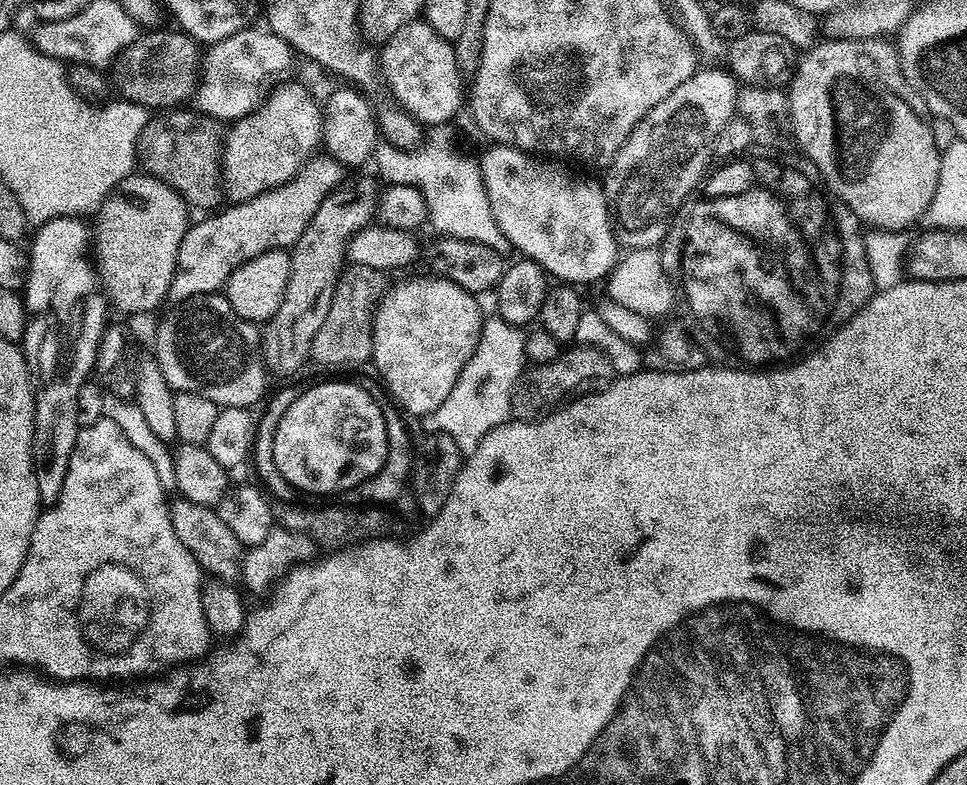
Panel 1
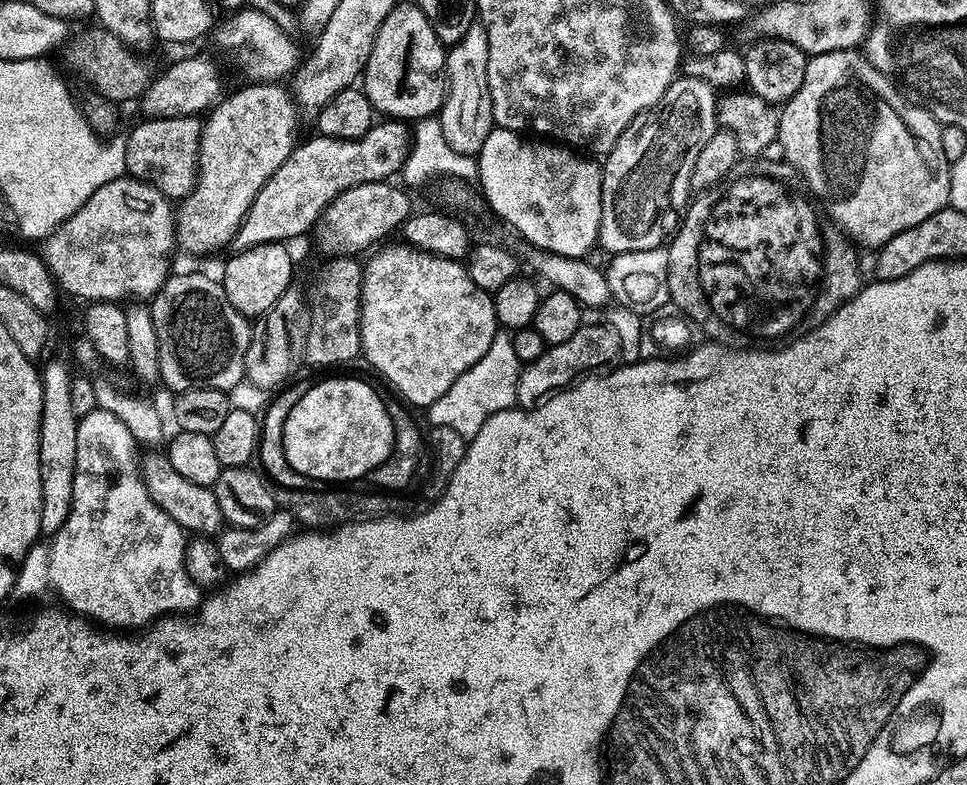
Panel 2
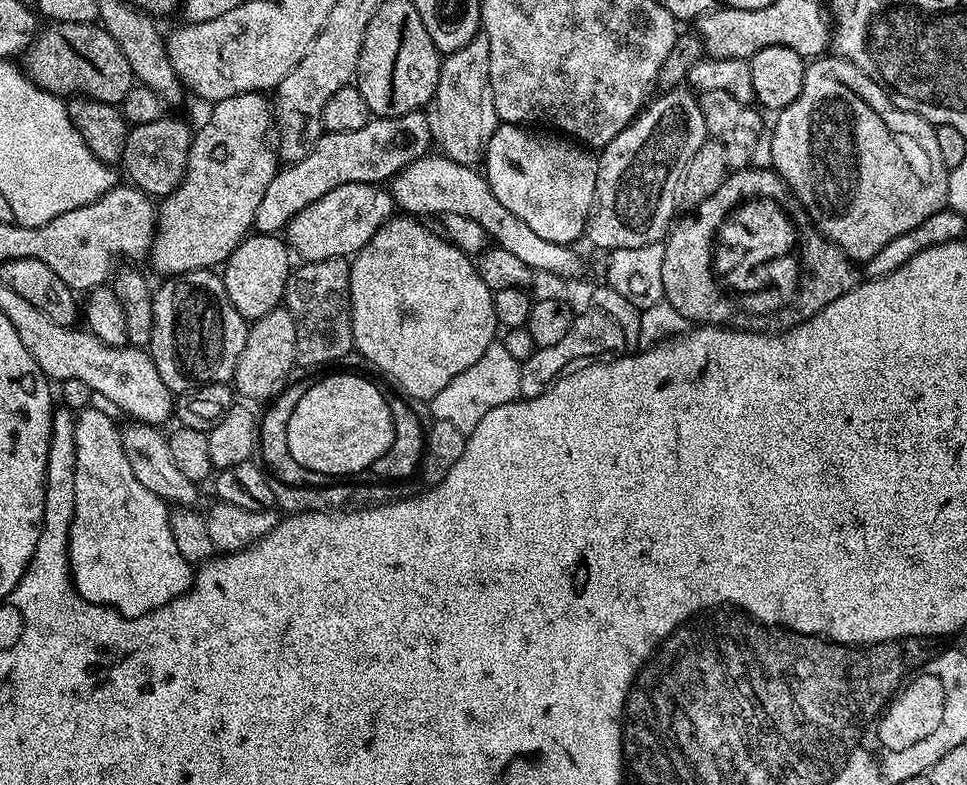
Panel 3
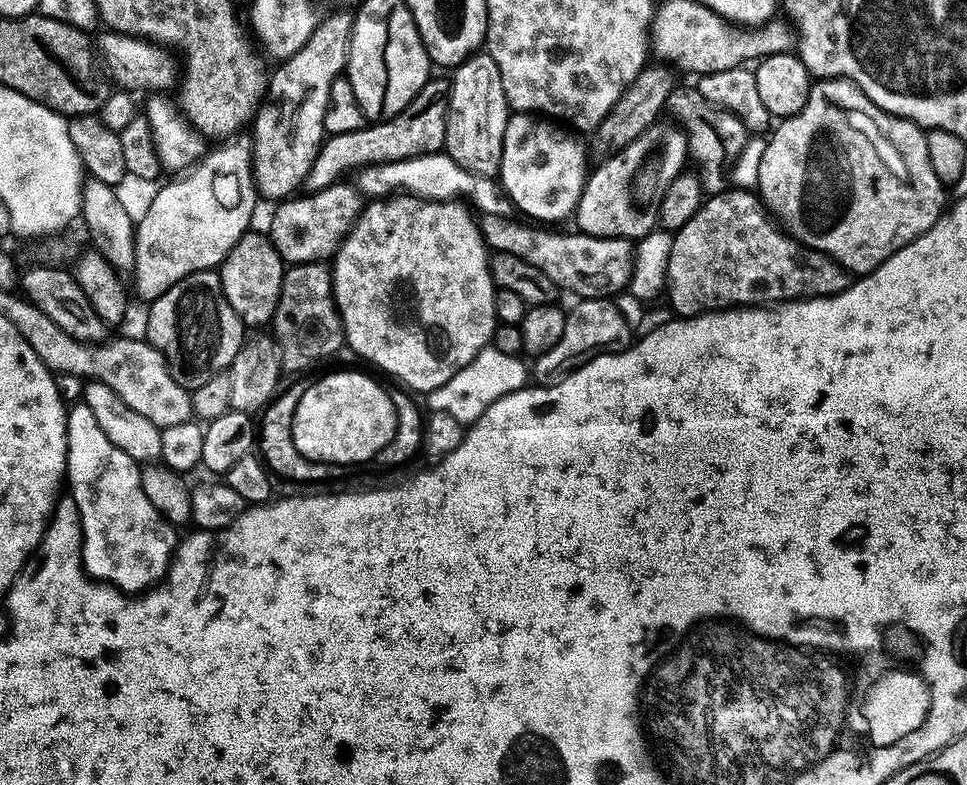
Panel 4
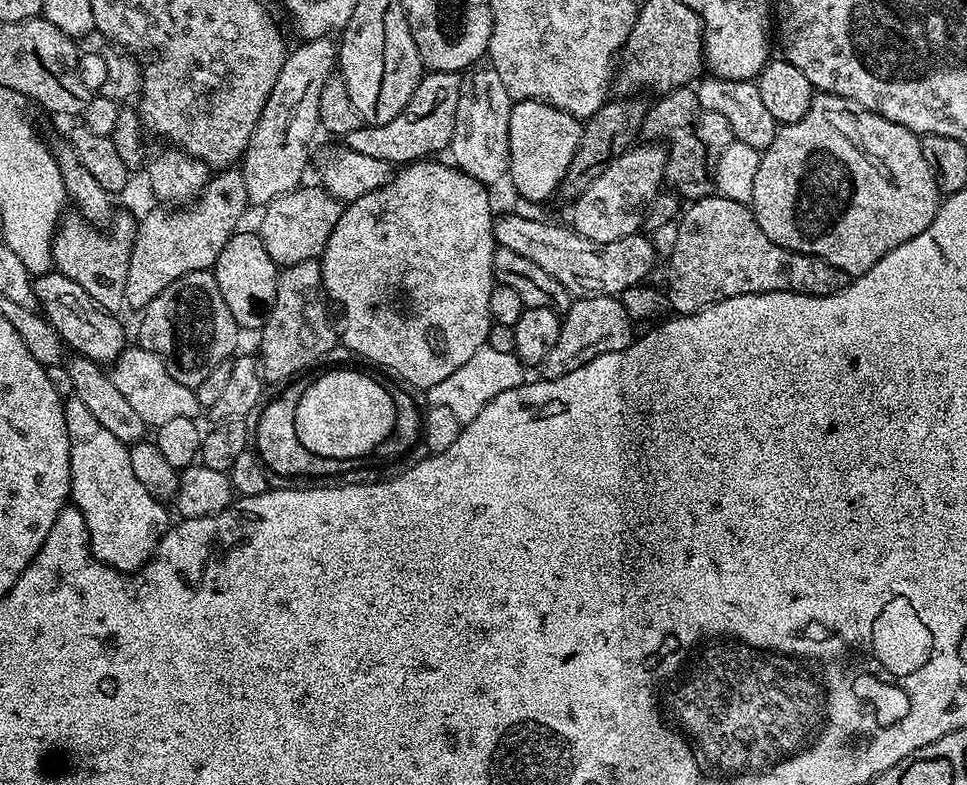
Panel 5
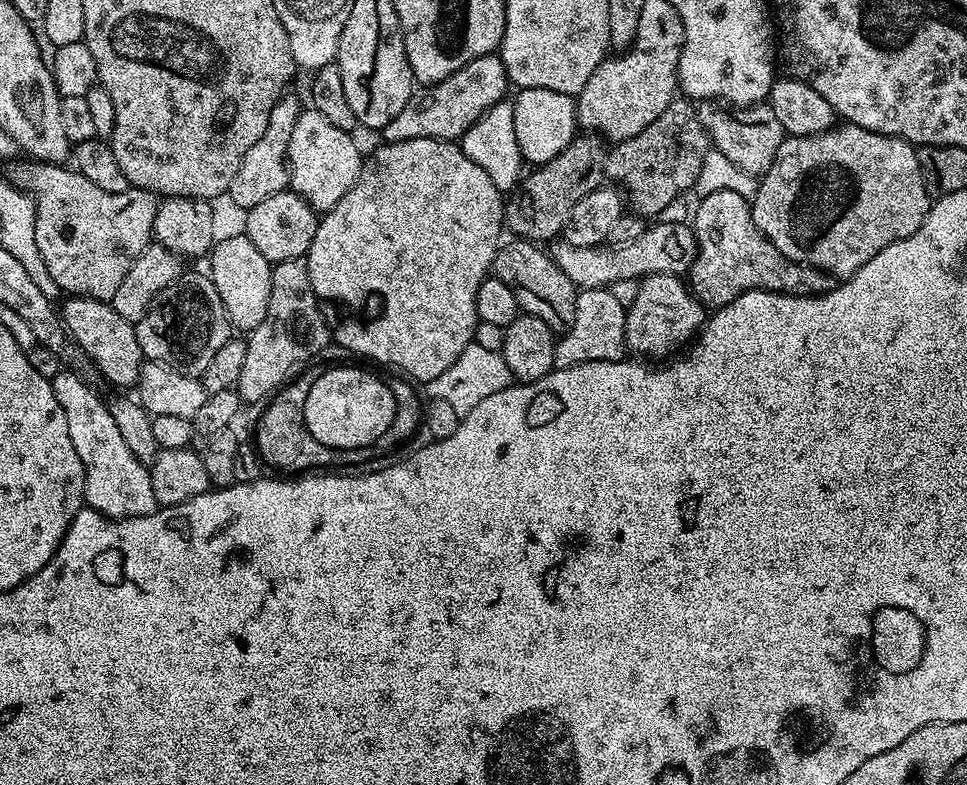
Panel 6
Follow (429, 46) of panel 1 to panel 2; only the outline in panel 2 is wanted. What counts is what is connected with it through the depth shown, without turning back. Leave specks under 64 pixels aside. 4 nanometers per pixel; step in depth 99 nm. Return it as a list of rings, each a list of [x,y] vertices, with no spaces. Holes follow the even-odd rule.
[[[397,3],[386,22],[382,22],[378,38],[374,38],[374,50],[370,50],[370,58],[364,64],[362,90],[373,109],[400,122],[435,117],[445,98],[445,53],[445,45],[434,34],[434,26],[422,14],[419,3]]]

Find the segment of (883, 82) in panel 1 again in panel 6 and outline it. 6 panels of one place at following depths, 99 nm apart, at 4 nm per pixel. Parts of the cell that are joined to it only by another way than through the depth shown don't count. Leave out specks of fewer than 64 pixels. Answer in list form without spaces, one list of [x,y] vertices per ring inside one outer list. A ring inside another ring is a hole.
[[[840,122],[827,128],[825,132],[819,132],[817,136],[788,136],[784,139],[782,146],[778,146],[778,154],[774,154],[770,170],[766,170],[764,175],[759,177],[756,194],[751,197],[750,203],[758,230],[783,256],[799,264],[808,264],[811,268],[821,268],[837,278],[847,278],[853,276],[862,266],[866,266],[866,262],[870,262],[870,258],[874,258],[878,250],[886,250],[886,246],[896,244],[902,238],[910,238],[910,234],[914,234],[914,230],[918,230],[918,226],[922,226],[922,222],[928,217],[930,197],[922,182],[922,170],[918,166],[916,148],[913,145],[897,136],[883,136],[857,124]]]

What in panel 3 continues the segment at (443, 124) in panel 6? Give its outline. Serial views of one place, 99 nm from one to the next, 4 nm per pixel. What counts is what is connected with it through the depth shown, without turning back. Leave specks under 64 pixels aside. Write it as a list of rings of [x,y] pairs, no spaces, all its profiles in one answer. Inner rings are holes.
[[[423,111],[407,112],[401,116],[381,116],[369,119],[362,130],[349,132],[324,132],[316,139],[316,145],[298,162],[281,167],[276,177],[266,186],[266,194],[262,194],[262,203],[258,205],[258,214],[254,225],[255,231],[260,234],[276,234],[287,229],[288,223],[293,220],[307,204],[318,202],[322,194],[330,194],[338,186],[347,184],[375,184],[391,181],[397,172],[419,160],[429,151],[432,139],[432,126],[429,117]]]

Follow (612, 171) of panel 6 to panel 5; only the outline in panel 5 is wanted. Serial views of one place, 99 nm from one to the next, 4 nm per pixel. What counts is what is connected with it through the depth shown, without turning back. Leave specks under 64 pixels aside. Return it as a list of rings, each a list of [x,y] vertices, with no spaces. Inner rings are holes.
[[[691,87],[675,88],[672,92],[663,93],[657,100],[660,101],[654,106],[652,104],[644,116],[642,136],[648,142],[669,140],[672,143],[666,148],[667,183],[669,185],[672,183],[677,188],[673,189],[689,201],[701,200],[703,196],[713,195],[714,161],[720,151],[734,139],[730,122],[726,122],[722,114],[706,110],[706,106],[698,102],[695,91]]]

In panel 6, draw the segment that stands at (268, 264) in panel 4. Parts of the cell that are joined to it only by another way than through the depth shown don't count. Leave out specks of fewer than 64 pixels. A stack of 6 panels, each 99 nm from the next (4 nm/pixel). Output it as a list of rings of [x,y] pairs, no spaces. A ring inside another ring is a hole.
[[[243,234],[228,236],[225,240],[217,239],[210,253],[212,269],[210,275],[214,282],[214,290],[218,290],[218,298],[222,298],[222,306],[228,315],[228,323],[240,334],[253,332],[266,318],[266,310],[270,306],[270,278],[272,266],[262,253]]]

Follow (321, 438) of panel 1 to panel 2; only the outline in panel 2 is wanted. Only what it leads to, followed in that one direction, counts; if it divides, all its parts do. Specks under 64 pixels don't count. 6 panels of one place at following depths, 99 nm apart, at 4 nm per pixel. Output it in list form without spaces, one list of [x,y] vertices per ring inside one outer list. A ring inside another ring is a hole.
[[[336,376],[333,380],[320,380],[313,383],[294,402],[284,420],[282,460],[300,476],[308,480],[361,480],[363,481],[392,452],[394,426],[390,422],[390,412],[384,405],[384,396],[376,393],[364,380],[352,376]]]

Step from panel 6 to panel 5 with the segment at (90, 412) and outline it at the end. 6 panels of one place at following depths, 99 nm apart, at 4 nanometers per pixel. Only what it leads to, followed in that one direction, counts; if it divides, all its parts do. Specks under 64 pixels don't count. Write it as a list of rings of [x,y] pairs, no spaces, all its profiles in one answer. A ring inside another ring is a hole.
[[[64,400],[66,434],[70,438],[70,466],[72,467],[71,503],[86,518],[88,547],[97,560],[108,567],[132,574],[152,558],[158,542],[170,527],[168,512],[138,482],[130,466],[129,445],[123,444],[81,400]]]

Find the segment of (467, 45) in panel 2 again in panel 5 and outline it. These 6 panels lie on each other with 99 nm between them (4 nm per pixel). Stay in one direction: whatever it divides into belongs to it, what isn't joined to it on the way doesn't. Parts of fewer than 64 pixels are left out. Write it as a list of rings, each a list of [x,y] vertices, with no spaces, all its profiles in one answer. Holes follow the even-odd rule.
[[[490,66],[473,74],[466,89],[461,91],[455,110],[454,130],[450,145],[451,163],[486,186],[493,186],[508,176],[510,162],[510,114],[513,98],[506,90],[498,72]]]

